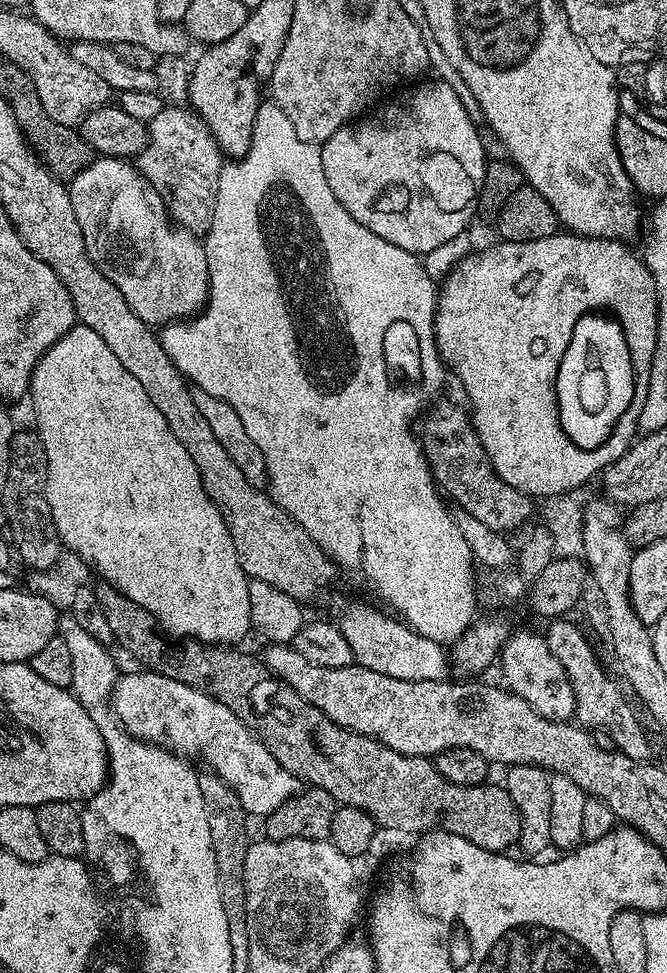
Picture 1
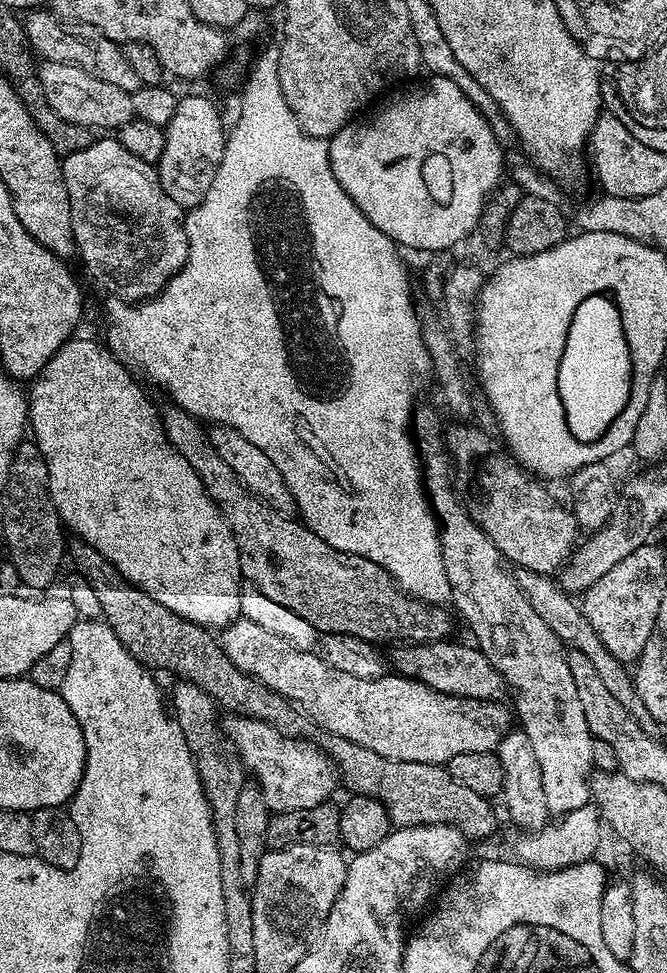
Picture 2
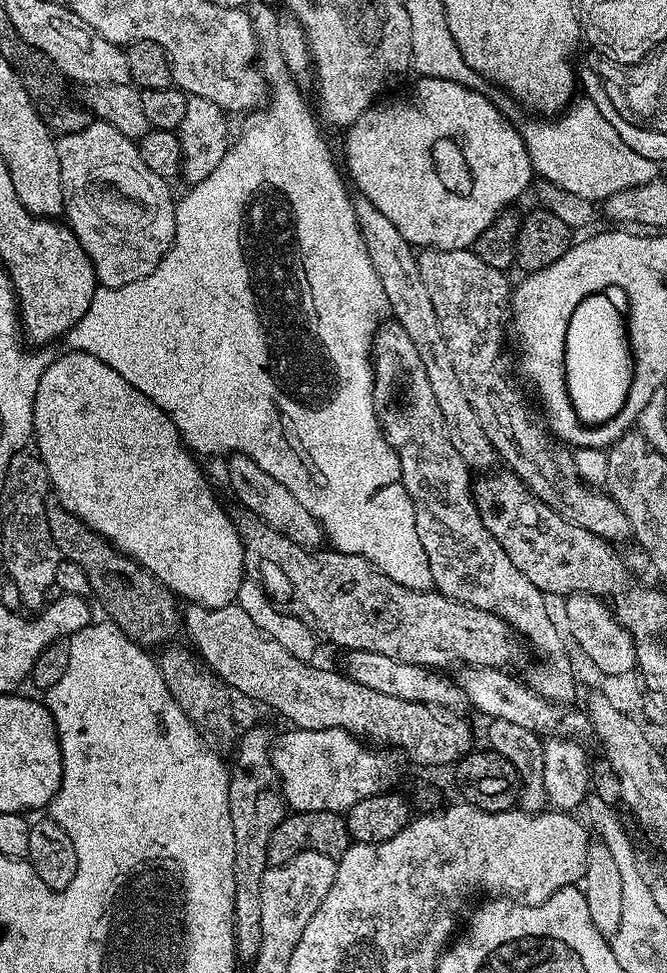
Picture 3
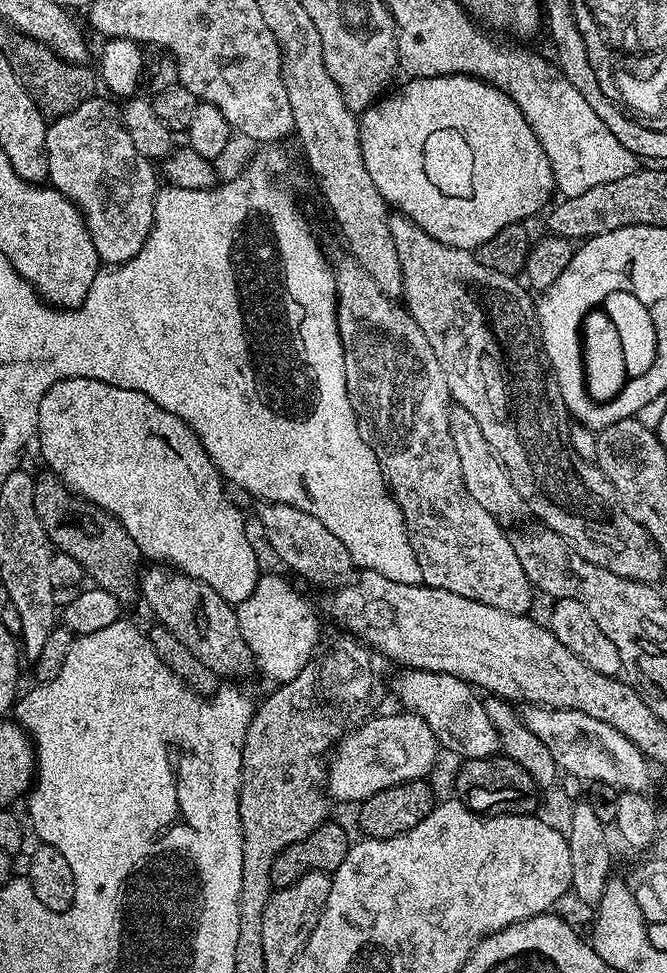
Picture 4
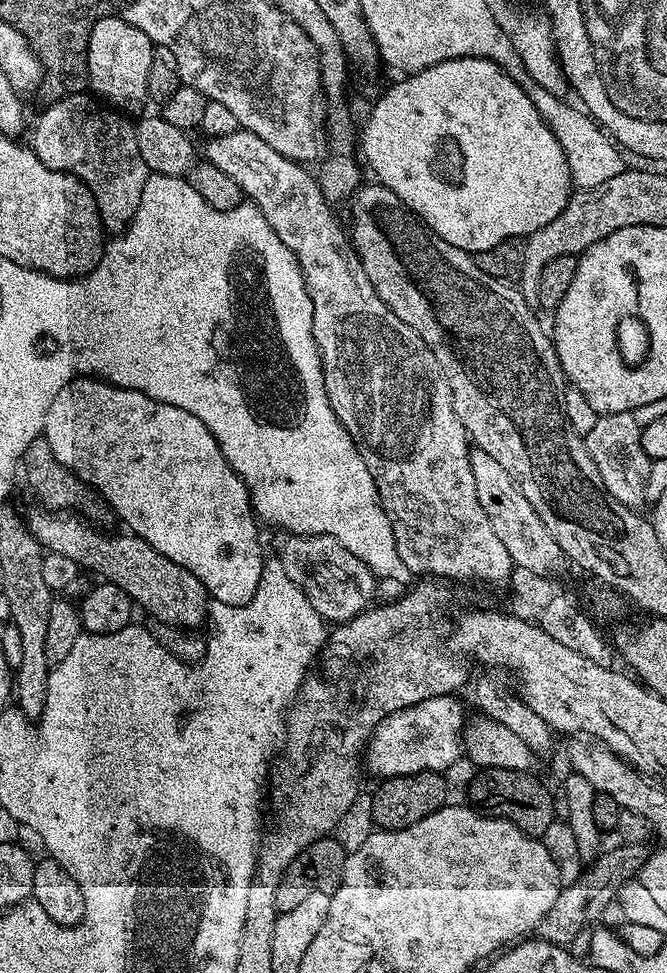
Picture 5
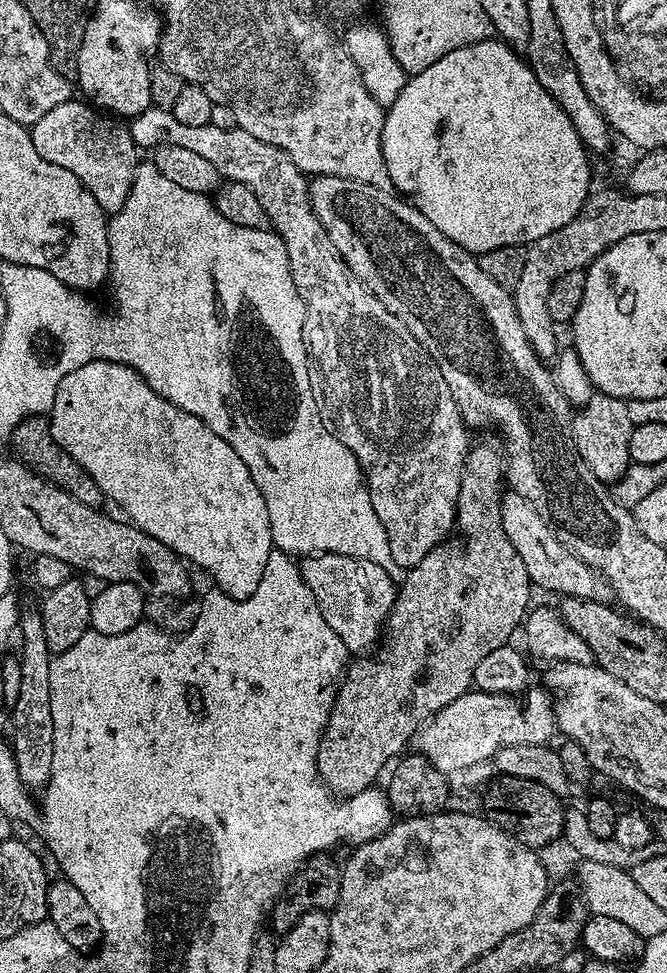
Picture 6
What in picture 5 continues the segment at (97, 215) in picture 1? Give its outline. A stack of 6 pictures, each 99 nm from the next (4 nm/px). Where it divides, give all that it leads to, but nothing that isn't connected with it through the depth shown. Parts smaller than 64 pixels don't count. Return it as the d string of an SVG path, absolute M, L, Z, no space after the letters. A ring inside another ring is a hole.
M81 94L51 101L32 128L30 147L50 170L68 172L81 180L92 191L101 224L109 233L119 234L134 218L150 173L138 150L133 121L91 99L96 101L91 95Z

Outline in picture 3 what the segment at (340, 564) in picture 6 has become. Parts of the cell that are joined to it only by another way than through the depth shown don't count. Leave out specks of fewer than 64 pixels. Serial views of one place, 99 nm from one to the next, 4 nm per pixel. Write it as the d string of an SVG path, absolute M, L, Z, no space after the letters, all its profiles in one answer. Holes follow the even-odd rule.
M232 454L227 457L227 460L228 480L232 483L237 498L244 503L241 505L247 511L262 518L274 530L286 534L286 538L290 538L298 546L309 550L321 547L321 545L319 546L320 540L322 544L325 535L323 528L320 527L320 522L314 518L314 514L310 514L310 510L306 510L306 506L302 506L302 502L298 502L298 498L294 498L294 494L290 494L290 490L286 490L286 486L278 483L273 476L266 470L262 470L248 456Z

